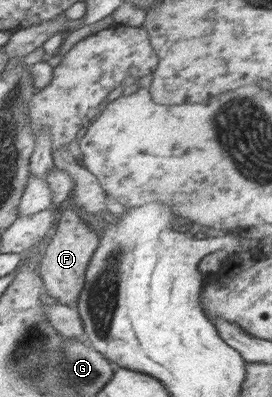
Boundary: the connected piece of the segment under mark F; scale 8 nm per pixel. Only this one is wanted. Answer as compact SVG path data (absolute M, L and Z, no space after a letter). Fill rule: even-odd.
M75 206L62 212L58 216L58 222L54 227L50 242L44 249L45 253L38 263L38 272L45 293L54 299L58 299L58 303L66 305L78 300L85 284L85 273L98 244L98 235L88 228L88 224L80 218Z

